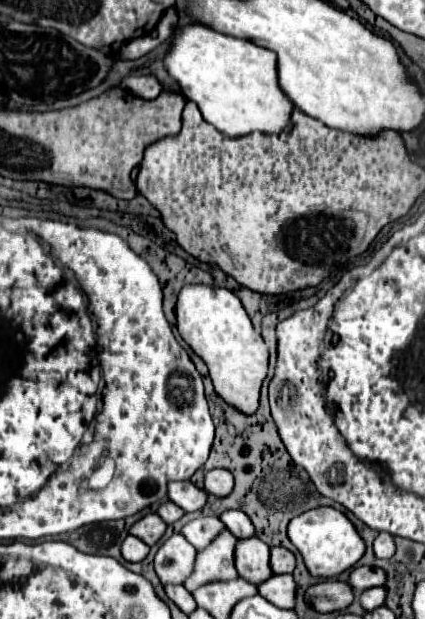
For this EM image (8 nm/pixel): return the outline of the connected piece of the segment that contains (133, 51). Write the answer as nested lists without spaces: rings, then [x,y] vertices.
[[[146,35],[146,37],[138,37],[138,39],[132,39],[130,43],[126,43],[122,49],[120,49],[120,59],[138,59],[146,53],[150,53],[152,49],[156,49],[160,45],[158,39]]]

